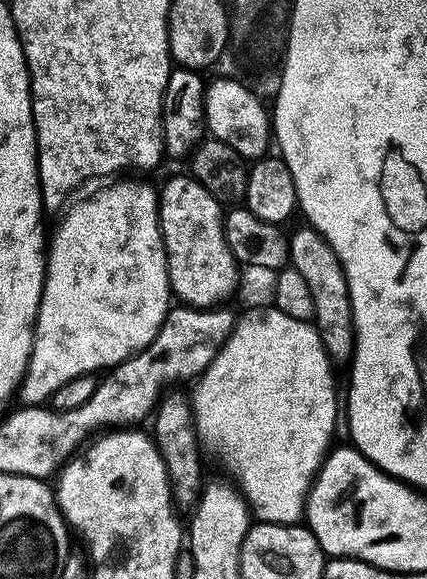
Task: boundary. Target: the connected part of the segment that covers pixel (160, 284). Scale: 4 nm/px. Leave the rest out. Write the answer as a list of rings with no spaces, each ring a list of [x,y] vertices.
[[[121,181],[114,189],[105,189],[102,193],[93,193],[86,201],[81,201],[61,222],[57,230],[52,230],[47,241],[47,260],[45,263],[45,286],[41,292],[41,302],[37,312],[37,324],[33,327],[33,350],[29,356],[29,364],[25,366],[25,377],[19,390],[20,404],[25,407],[41,407],[52,398],[63,383],[71,383],[71,379],[88,377],[96,374],[96,369],[108,371],[115,365],[143,351],[159,335],[159,327],[171,308],[171,290],[169,287],[169,268],[165,262],[165,240],[161,238],[161,214],[159,212],[159,193],[145,181]]]

